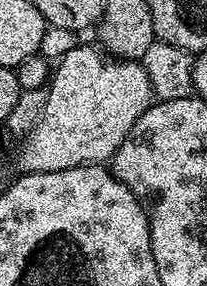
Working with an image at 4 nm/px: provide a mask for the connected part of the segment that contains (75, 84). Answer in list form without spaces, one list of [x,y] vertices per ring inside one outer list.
[[[99,45],[93,46],[76,46],[73,50],[68,50],[60,58],[60,63],[55,63],[54,69],[50,74],[50,85],[48,89],[48,99],[46,100],[45,112],[42,118],[32,131],[19,144],[20,146],[20,170],[24,172],[62,172],[69,170],[75,166],[95,166],[97,164],[107,163],[115,156],[117,148],[122,144],[122,140],[126,140],[126,136],[130,132],[130,128],[134,128],[134,124],[138,120],[138,116],[142,116],[142,112],[146,112],[146,108],[151,106],[154,97],[151,88],[151,82],[148,79],[147,72],[139,61],[125,60],[122,58],[114,58],[107,52],[102,52]]]

